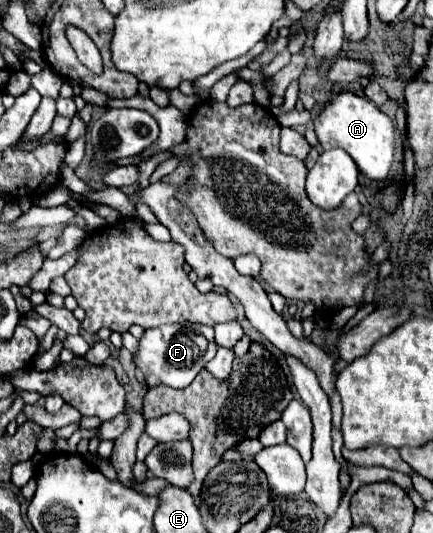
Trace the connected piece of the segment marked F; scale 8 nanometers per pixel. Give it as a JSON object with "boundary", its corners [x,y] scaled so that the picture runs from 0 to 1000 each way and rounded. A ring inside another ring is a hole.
{"boundary":[[[450,604],[441,608],[441,627],[436,627],[423,608],[381,608],[335,619],[330,634],[321,638],[312,683],[330,694],[335,717],[344,724],[386,720],[395,728],[427,728],[450,713],[450,705],[492,668],[497,668],[497,638],[487,612]],[[464,634],[473,634],[473,645],[464,645]]]}

